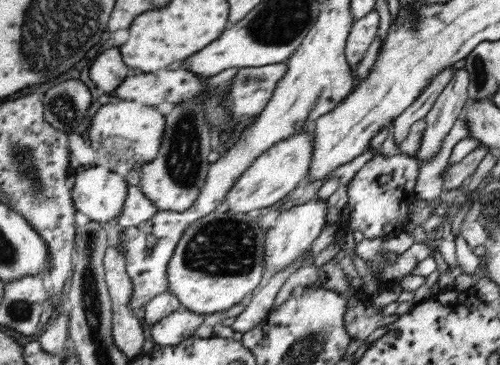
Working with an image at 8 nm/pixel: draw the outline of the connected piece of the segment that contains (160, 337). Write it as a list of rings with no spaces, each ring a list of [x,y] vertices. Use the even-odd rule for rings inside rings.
[[[186,308],[174,311],[151,326],[151,335],[155,344],[174,346],[194,335],[198,326],[204,322],[205,314]]]

